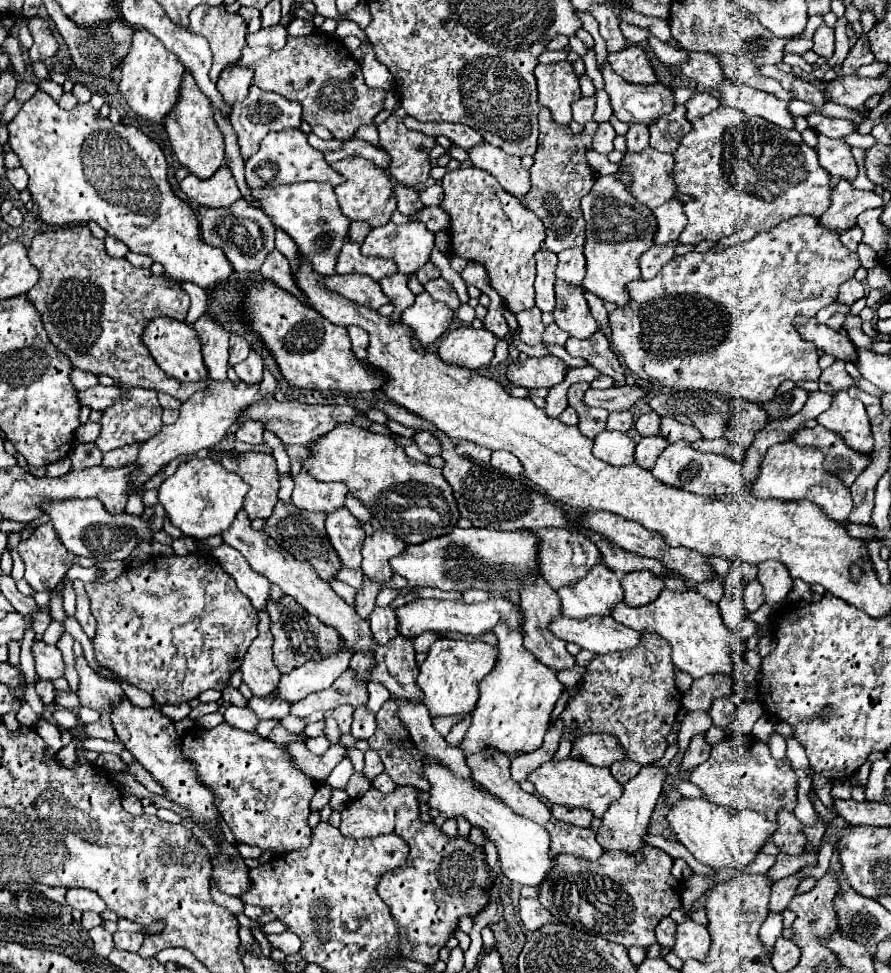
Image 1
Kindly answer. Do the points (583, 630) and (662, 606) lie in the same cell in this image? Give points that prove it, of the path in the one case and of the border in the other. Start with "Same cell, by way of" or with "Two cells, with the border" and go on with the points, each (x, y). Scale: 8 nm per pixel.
Two cells, with the border (610, 616), (615, 621), (617, 621), (617, 623), (622, 623), (623, 625), (630, 627), (631, 629), (636, 629), (637, 631), (641, 632)

